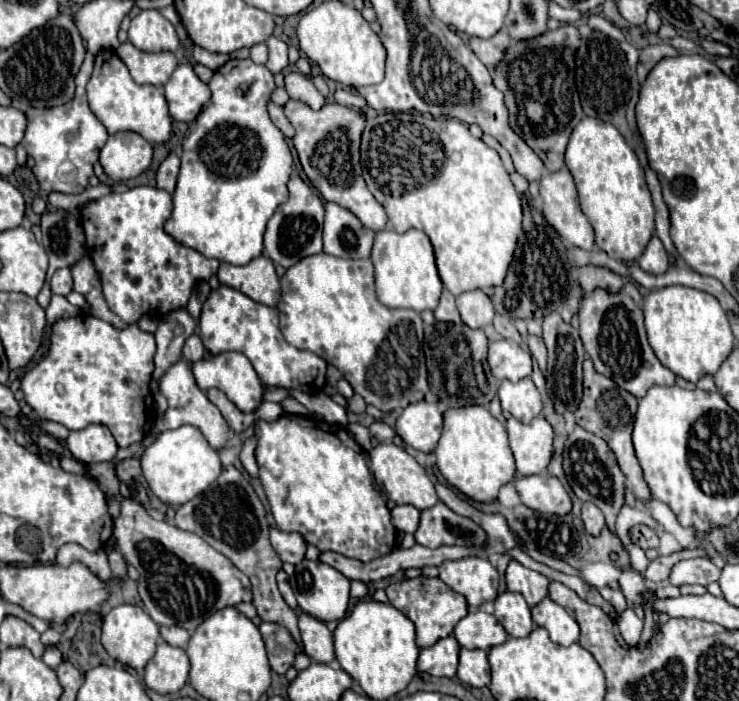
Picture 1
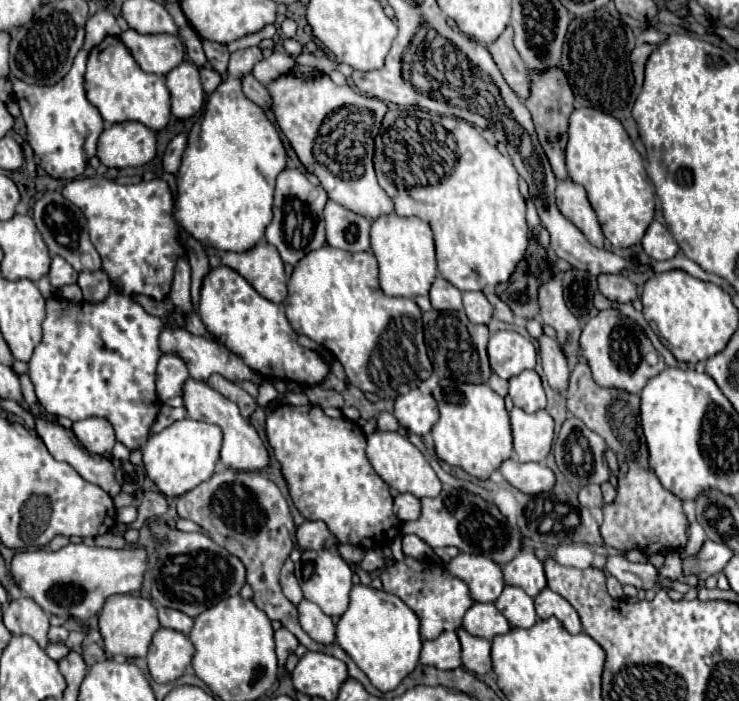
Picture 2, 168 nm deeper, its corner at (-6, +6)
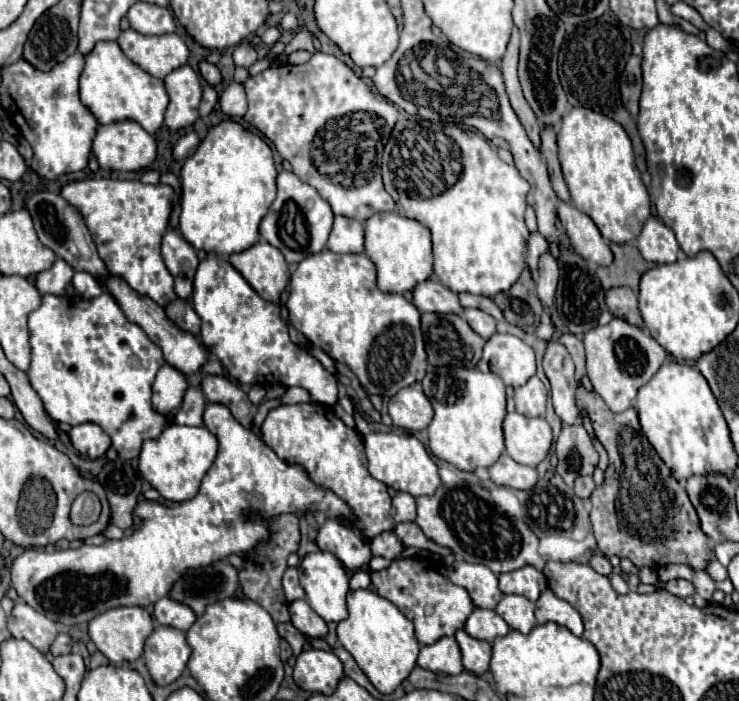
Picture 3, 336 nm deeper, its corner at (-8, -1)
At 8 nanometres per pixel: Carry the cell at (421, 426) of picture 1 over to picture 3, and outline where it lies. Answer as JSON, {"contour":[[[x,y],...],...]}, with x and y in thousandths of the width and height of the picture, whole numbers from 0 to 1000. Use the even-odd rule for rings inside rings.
{"contour":[[[568,545],[540,558],[540,563],[526,572],[526,592],[532,603],[553,618],[578,612],[586,598],[587,586],[583,572],[575,566]]]}

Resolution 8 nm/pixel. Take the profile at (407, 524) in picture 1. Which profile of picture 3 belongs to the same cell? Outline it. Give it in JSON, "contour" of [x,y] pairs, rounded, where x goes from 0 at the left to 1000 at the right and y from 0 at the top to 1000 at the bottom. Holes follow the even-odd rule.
{"contour":[[[537,703],[532,709],[532,726],[529,735],[537,746],[543,743],[562,743],[564,740],[564,726],[562,726],[562,712],[553,703]]]}

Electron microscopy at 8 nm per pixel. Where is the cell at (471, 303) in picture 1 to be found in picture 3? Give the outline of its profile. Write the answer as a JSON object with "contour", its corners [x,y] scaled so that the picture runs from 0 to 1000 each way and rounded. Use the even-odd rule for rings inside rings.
{"contour":[[[629,441],[627,452],[637,464],[637,469],[643,475],[648,475],[651,481],[662,484],[670,475],[670,455],[664,449],[659,449],[656,444],[651,444],[651,441]]]}

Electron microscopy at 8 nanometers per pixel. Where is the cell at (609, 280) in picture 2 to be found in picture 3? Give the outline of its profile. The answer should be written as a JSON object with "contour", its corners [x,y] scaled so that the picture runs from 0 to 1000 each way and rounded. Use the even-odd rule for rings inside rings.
{"contour":[[[851,409],[824,412],[819,421],[819,432],[832,452],[840,452],[848,461],[862,464],[862,466],[870,464],[870,452],[867,452],[865,438],[862,438],[862,421]]]}

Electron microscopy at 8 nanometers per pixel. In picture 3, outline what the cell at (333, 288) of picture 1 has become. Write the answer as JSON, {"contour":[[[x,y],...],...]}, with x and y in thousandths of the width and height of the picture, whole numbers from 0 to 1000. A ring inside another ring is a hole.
{"contour":[[[437,355],[434,361],[410,369],[394,392],[394,415],[388,427],[391,458],[424,492],[434,495],[456,518],[470,521],[499,563],[532,566],[543,555],[572,544],[578,535],[578,504],[570,475],[570,447],[545,421],[524,421],[510,412],[507,375],[494,364],[453,364]]]}

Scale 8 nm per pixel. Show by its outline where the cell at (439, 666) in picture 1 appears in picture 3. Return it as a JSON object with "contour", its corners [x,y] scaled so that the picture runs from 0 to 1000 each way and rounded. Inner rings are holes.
{"contour":[[[599,909],[586,920],[572,920],[564,949],[586,960],[621,963],[627,957],[627,946],[618,914],[613,909]]]}

